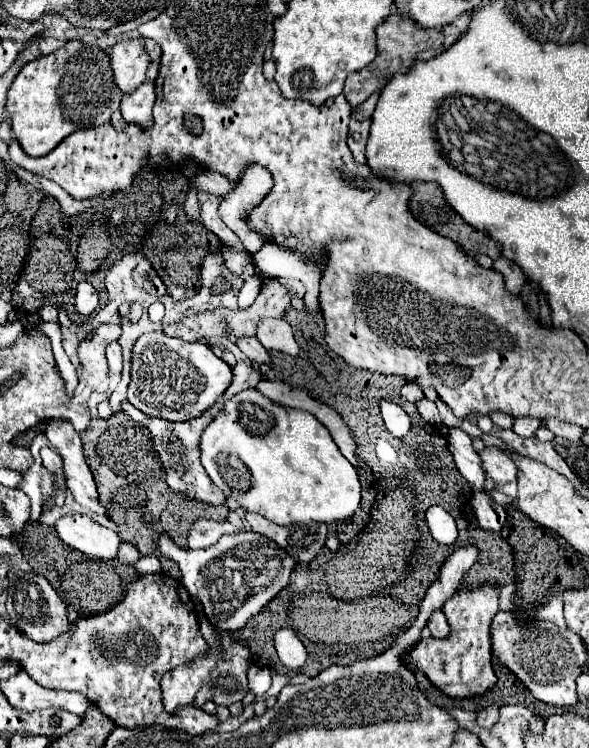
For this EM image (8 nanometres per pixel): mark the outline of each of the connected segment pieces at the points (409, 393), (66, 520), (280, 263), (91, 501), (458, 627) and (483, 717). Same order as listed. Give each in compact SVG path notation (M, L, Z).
M408 382L408 384L402 388L400 396L402 396L402 398L406 398L408 402L418 402L418 400L422 400L422 398L424 398L422 388L420 388L418 384L414 384L414 382Z
M68 514L54 524L58 536L74 550L96 560L114 560L120 538L114 530L98 524L90 516Z
M264 244L258 254L254 254L254 266L264 276L276 276L276 278L298 278L306 286L304 296L304 310L308 316L318 314L318 286L320 286L320 274L322 264L320 260L314 260L310 264L304 264L300 254L294 254L288 248L276 246L276 244Z
M54 420L46 426L46 436L50 444L56 444L56 452L62 456L66 488L72 492L74 500L90 512L106 514L106 510L98 504L96 484L82 452L82 440L74 426L66 420Z
M486 584L476 590L456 590L456 594L444 604L452 634L446 640L428 638L416 644L406 662L410 670L416 666L426 672L430 682L452 698L474 698L488 692L496 684L496 674L492 668L492 644L490 644L490 624L498 612L498 592L494 586Z
M490 706L482 712L478 712L478 726L480 728L492 728L498 722L498 706Z

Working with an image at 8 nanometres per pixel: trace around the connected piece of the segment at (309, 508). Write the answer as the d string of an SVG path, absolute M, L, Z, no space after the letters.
M254 388L226 400L224 410L204 430L200 450L202 466L226 498L234 498L244 510L256 512L278 526L342 522L360 506L360 482L356 468L342 456L338 444L334 444L334 438L330 436L330 430L310 412L276 404Z

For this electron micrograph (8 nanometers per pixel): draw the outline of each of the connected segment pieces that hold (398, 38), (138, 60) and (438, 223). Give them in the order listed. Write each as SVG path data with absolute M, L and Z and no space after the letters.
M400 12L390 14L384 20L384 24L380 24L376 28L376 48L378 48L378 54L376 54L374 62L370 62L366 68L362 68L358 72L352 72L346 78L346 82L344 82L344 96L348 98L350 106L356 108L358 104L362 104L374 90L384 86L384 78L390 78L390 74L394 74L396 70L398 72L406 72L420 50L442 48L442 42L444 42L444 36L442 36L442 32L438 28L422 30L410 18L404 18Z
M120 40L106 50L110 56L110 68L114 74L114 84L122 92L134 90L146 80L146 68L150 62L142 40Z
M412 182L410 186L412 186L414 194L412 194L410 202L408 202L408 208L410 208L412 216L414 216L418 222L422 222L424 226L430 226L436 234L440 234L440 236L444 236L444 238L450 238L450 240L452 240L454 244L458 244L466 254L472 254L472 250L474 250L474 252L488 254L490 258L498 258L498 256L500 256L500 246L498 246L494 240L490 240L486 234L482 234L482 232L474 230L472 226L468 226L468 224L446 204L446 200L442 198L442 190L440 190L440 186L438 186L436 182Z

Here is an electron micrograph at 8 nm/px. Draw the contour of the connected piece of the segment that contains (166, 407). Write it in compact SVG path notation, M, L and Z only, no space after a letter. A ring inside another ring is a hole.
M164 332L142 334L132 348L130 384L126 398L132 406L148 416L158 416L172 422L182 422L200 416L228 388L232 380L230 366L212 354L204 342L184 342L170 338Z

